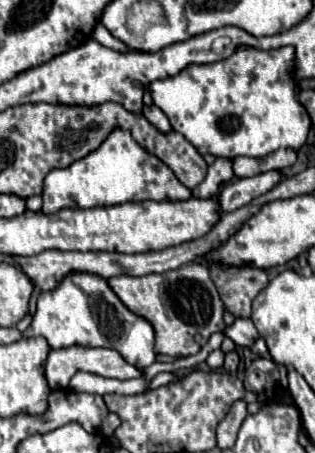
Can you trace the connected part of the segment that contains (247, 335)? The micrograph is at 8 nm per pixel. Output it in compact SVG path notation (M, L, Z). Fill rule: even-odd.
M237 318L233 322L233 326L227 326L225 328L225 334L237 344L237 346L251 346L257 338L259 338L259 332L255 328L255 324L249 320L249 318Z

